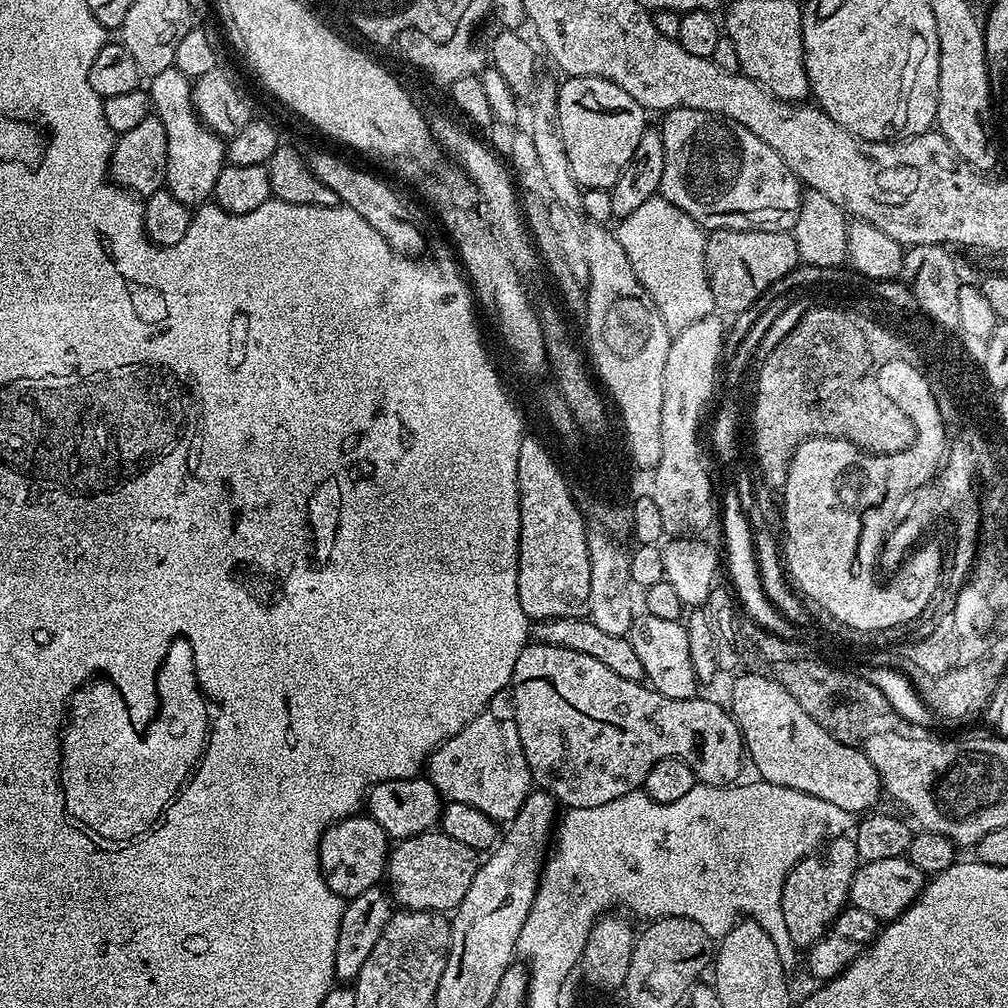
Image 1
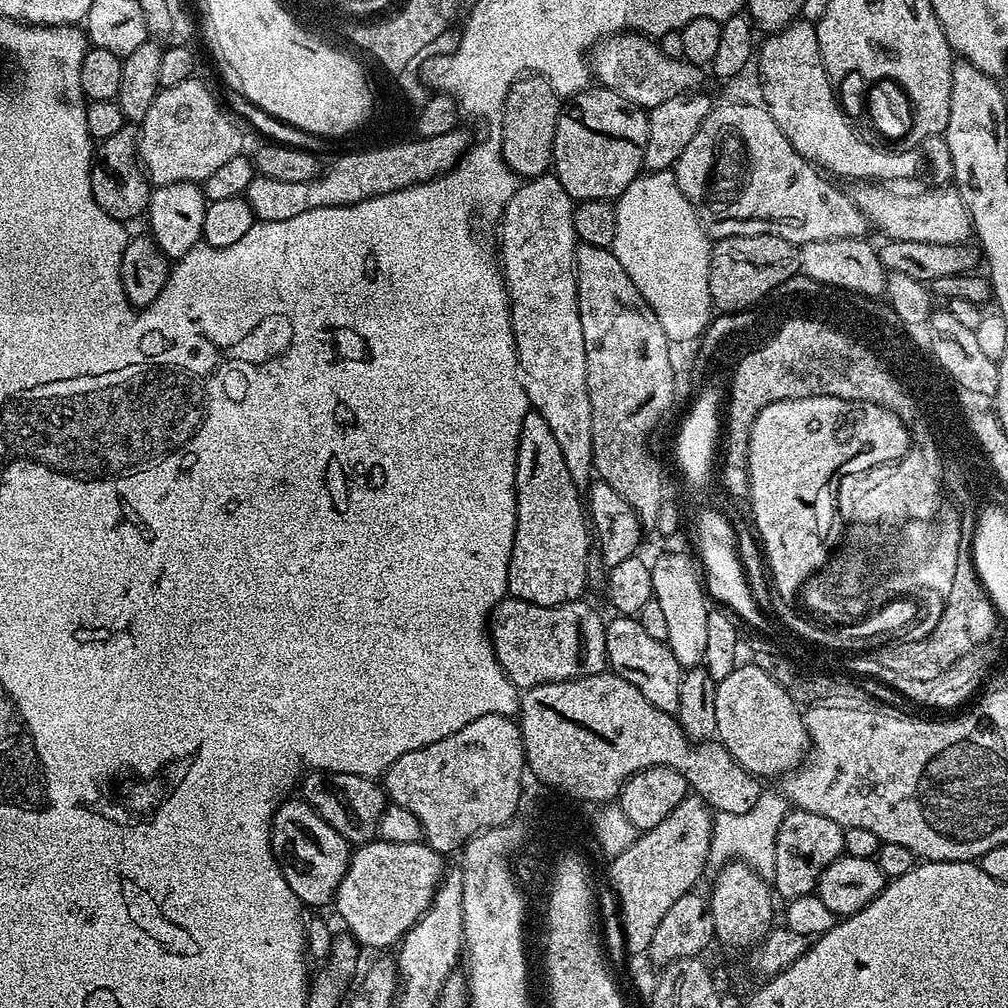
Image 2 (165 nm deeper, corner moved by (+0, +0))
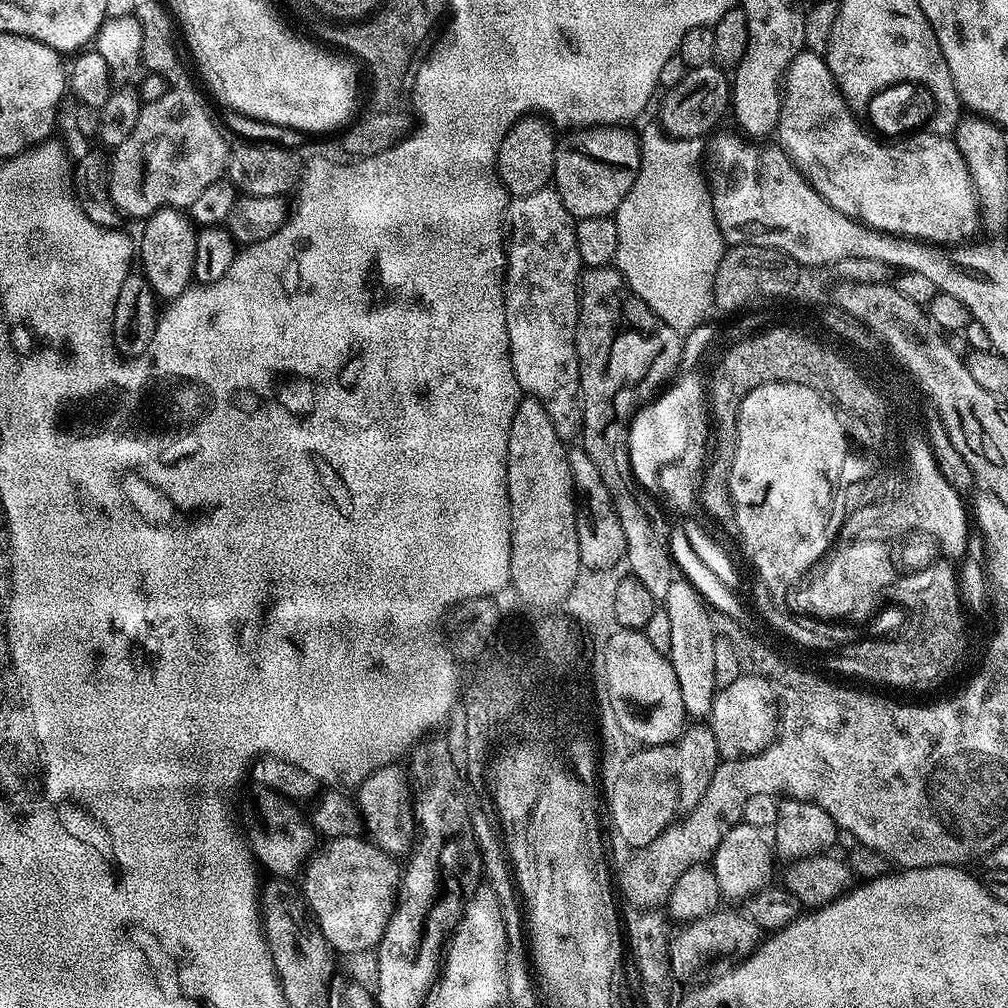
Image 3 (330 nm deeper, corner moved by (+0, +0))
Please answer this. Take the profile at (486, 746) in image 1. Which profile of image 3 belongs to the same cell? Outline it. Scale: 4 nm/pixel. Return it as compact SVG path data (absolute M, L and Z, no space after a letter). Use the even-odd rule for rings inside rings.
M387 764L384 768L374 770L370 778L366 778L355 789L354 803L358 809L362 828L367 839L392 858L403 857L414 843L414 821L408 781L403 767Z

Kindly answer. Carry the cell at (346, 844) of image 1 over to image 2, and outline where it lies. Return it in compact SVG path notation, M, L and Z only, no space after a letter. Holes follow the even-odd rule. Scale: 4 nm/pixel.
M288 798L272 815L272 852L284 869L284 877L301 905L324 908L336 899L339 884L346 878L353 849L348 840L305 804L303 799Z

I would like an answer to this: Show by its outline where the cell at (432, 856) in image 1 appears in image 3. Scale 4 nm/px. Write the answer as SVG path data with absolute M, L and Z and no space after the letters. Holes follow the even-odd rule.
M361 835L331 837L315 849L302 868L300 894L313 921L335 953L360 954L375 949L395 908L400 868L387 853Z

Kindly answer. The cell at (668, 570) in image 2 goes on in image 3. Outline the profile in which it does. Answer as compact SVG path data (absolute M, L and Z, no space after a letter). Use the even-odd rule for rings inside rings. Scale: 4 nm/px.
M684 578L673 579L662 606L669 615L671 641L668 657L677 675L684 711L691 719L705 719L711 715L713 698L718 691L714 682L714 652L718 644L710 624L711 613L698 591Z

